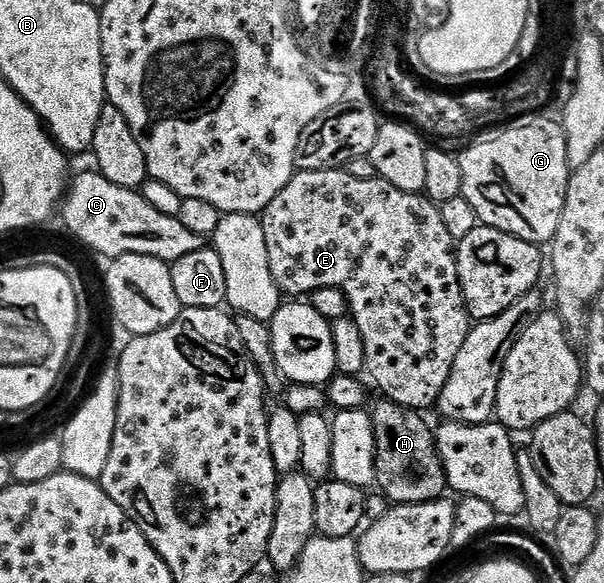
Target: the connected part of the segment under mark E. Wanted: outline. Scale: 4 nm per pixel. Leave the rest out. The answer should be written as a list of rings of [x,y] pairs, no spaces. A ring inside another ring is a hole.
[[[343,167],[296,172],[294,179],[281,190],[277,199],[273,199],[273,203],[269,203],[263,210],[261,220],[265,231],[265,247],[269,251],[269,271],[273,271],[273,279],[279,284],[280,293],[291,299],[299,299],[321,287],[342,289],[349,302],[350,316],[355,318],[357,327],[361,327],[361,339],[365,339],[366,376],[375,380],[376,387],[383,392],[380,394],[386,400],[420,411],[427,411],[430,405],[431,408],[438,406],[441,391],[449,379],[449,371],[453,371],[453,359],[457,359],[457,351],[461,351],[461,346],[465,344],[473,322],[488,321],[513,307],[513,303],[517,303],[538,286],[535,284],[538,283],[543,269],[545,273],[545,253],[540,246],[482,223],[470,235],[465,235],[465,239],[457,245],[453,235],[449,235],[449,230],[445,228],[445,219],[441,219],[439,206],[423,193],[401,191],[380,176],[373,179],[353,179],[353,175],[349,175]]]

